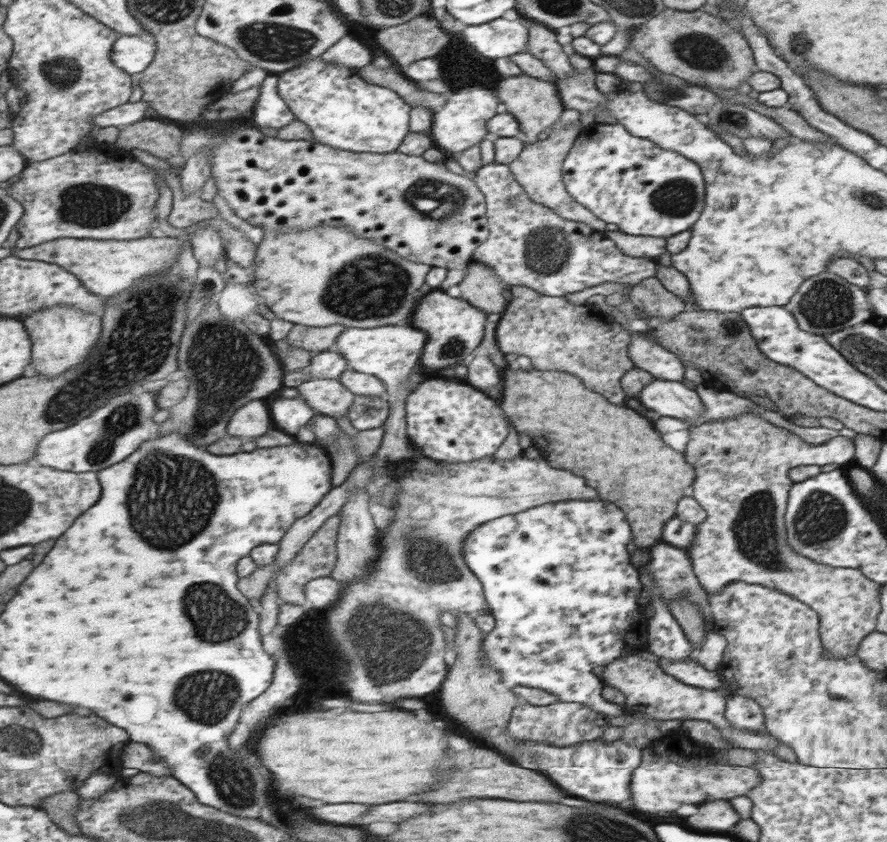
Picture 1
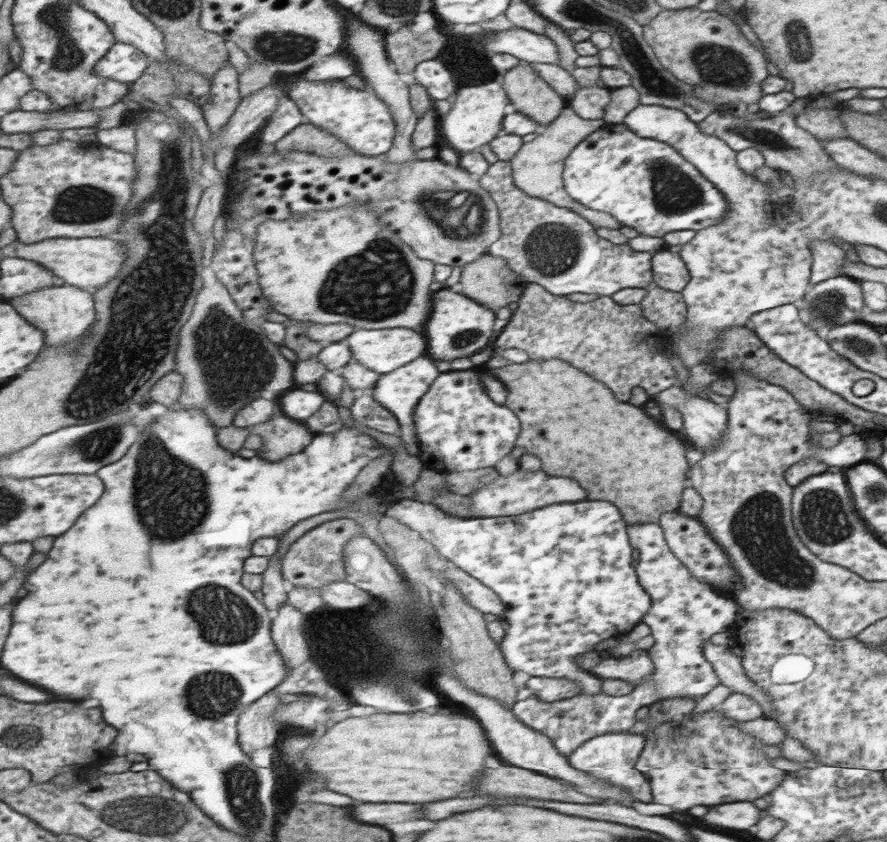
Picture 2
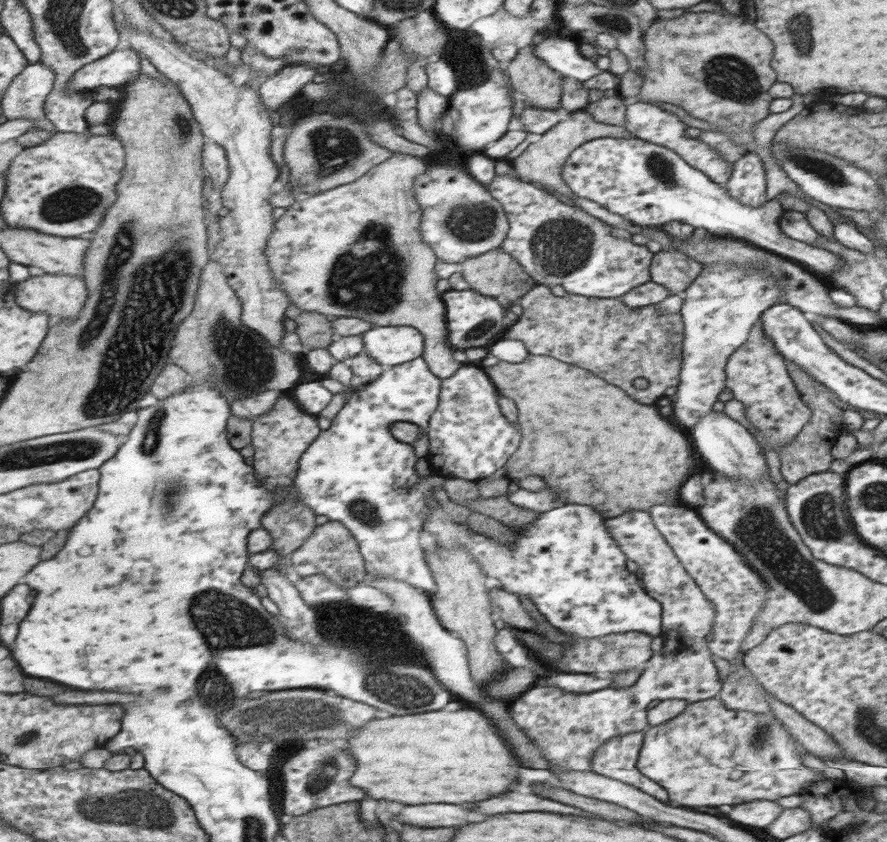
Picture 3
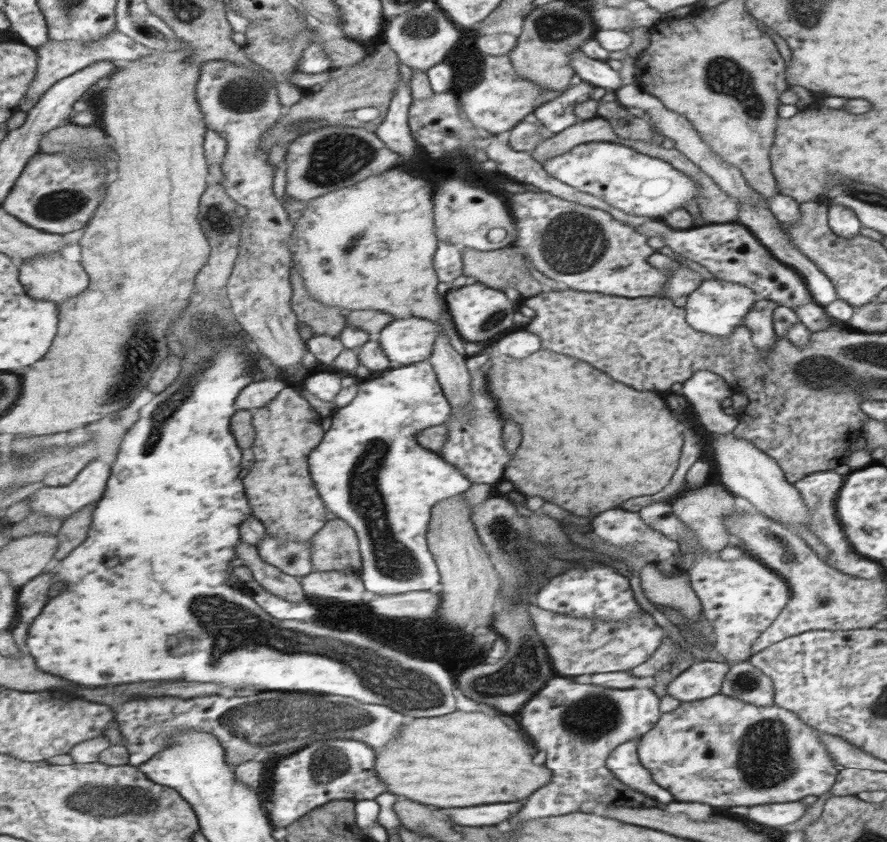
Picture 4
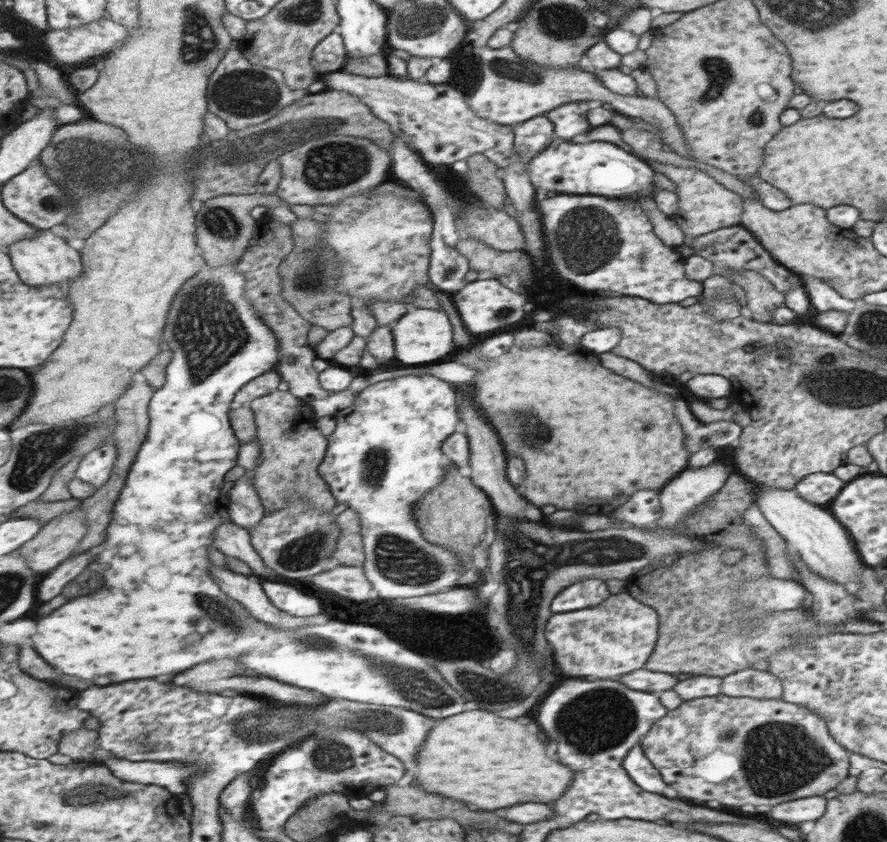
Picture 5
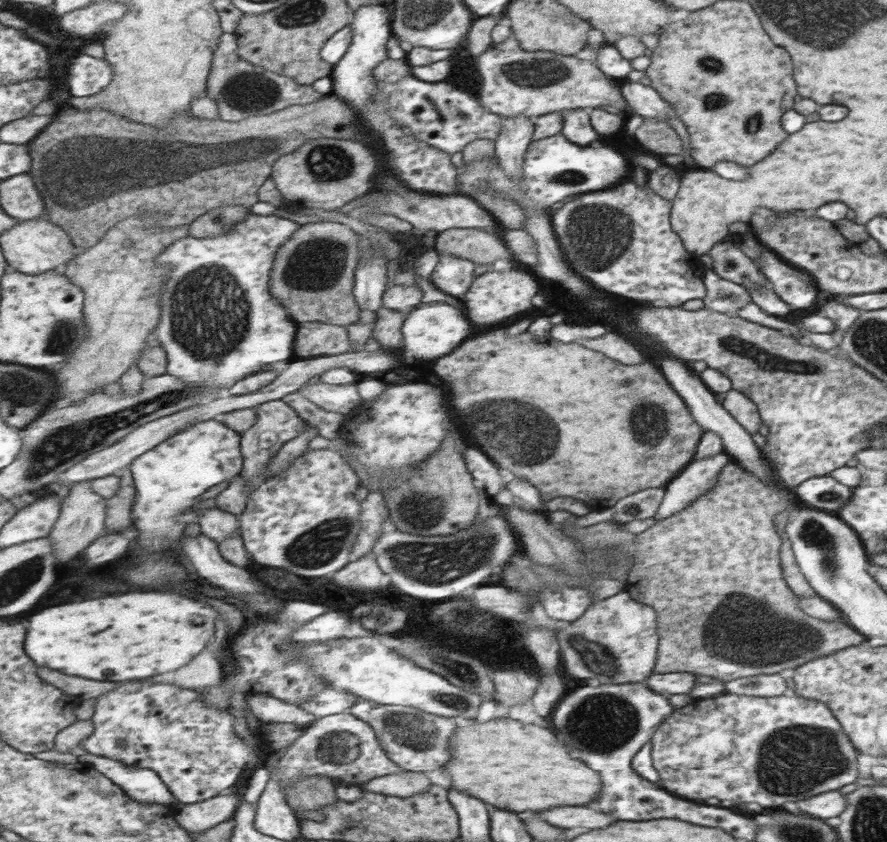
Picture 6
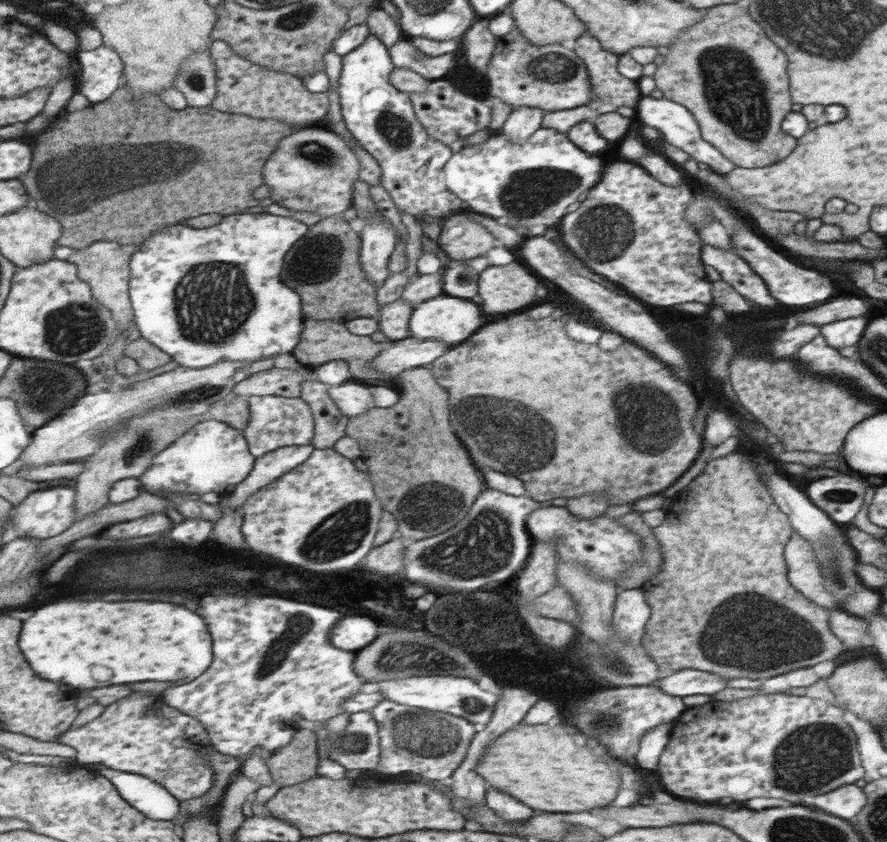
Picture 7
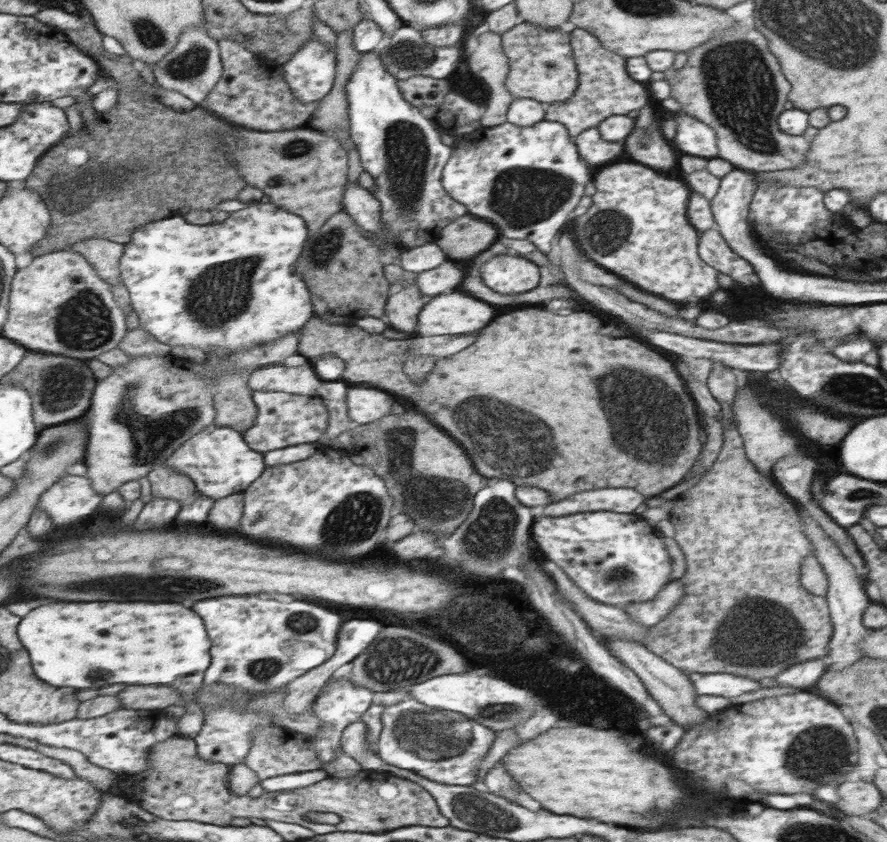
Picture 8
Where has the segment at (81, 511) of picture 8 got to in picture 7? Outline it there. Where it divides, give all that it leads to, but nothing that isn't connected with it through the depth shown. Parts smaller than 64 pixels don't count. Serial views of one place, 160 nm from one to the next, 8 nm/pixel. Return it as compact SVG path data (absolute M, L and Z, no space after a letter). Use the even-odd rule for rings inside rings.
M75 486L31 493L13 518L16 536L41 540L69 530L77 521L75 494Z

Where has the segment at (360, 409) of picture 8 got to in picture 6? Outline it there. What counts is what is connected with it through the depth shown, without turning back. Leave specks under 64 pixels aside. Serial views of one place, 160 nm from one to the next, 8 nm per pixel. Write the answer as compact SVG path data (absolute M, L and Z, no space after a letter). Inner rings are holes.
M307 382L299 390L311 402L331 412L347 414L355 410L364 398L359 394L358 382L350 385L327 385L325 382Z

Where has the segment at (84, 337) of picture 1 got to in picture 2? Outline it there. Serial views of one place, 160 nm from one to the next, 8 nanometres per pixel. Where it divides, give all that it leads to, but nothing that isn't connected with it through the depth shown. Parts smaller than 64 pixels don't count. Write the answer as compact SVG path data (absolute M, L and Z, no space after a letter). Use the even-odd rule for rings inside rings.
M59 285L49 288L37 289L30 292L27 296L17 296L11 300L31 324L39 324L47 332L47 346L66 345L81 335L85 335L90 330L90 326L98 318L98 312L95 310L94 295L88 290L73 285Z

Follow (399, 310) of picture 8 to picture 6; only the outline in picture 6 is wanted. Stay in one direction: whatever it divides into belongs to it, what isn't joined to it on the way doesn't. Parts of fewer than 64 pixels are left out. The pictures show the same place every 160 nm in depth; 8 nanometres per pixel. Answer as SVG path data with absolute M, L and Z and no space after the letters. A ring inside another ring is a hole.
M382 306L377 312L374 327L374 336L382 348L399 350L402 346L402 334L400 331L405 314Z

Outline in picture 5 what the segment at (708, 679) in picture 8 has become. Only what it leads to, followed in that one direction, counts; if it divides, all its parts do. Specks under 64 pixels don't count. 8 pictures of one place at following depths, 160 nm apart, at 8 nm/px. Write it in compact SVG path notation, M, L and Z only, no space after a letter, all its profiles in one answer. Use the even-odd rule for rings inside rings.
M643 667L620 676L617 681L631 689L639 689L643 692L655 691L657 694L660 694L673 688L678 680L675 675L653 672Z

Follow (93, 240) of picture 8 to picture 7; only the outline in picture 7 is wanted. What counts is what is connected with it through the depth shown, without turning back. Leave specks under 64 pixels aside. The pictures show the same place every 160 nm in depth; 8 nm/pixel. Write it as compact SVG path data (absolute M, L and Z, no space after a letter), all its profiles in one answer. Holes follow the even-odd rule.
M96 241L90 247L76 249L67 260L78 266L79 276L87 281L94 290L96 299L107 305L114 312L116 321L120 324L118 334L127 330L133 332L135 326L134 308L130 299L131 255L136 247L111 241Z

